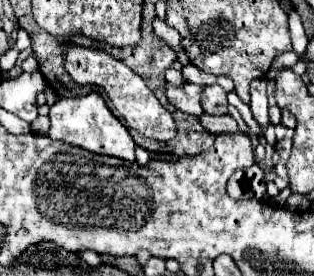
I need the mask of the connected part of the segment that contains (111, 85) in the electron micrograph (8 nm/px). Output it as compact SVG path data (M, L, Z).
M69 45L69 53L65 57L65 69L71 75L71 79L77 81L79 85L95 85L95 87L105 89L113 107L127 121L131 129L157 141L169 141L175 137L177 127L175 127L173 115L165 107L161 107L161 103L151 93L151 89L145 85L145 81L139 75L135 75L127 65L117 61L115 57L107 55L105 51Z

